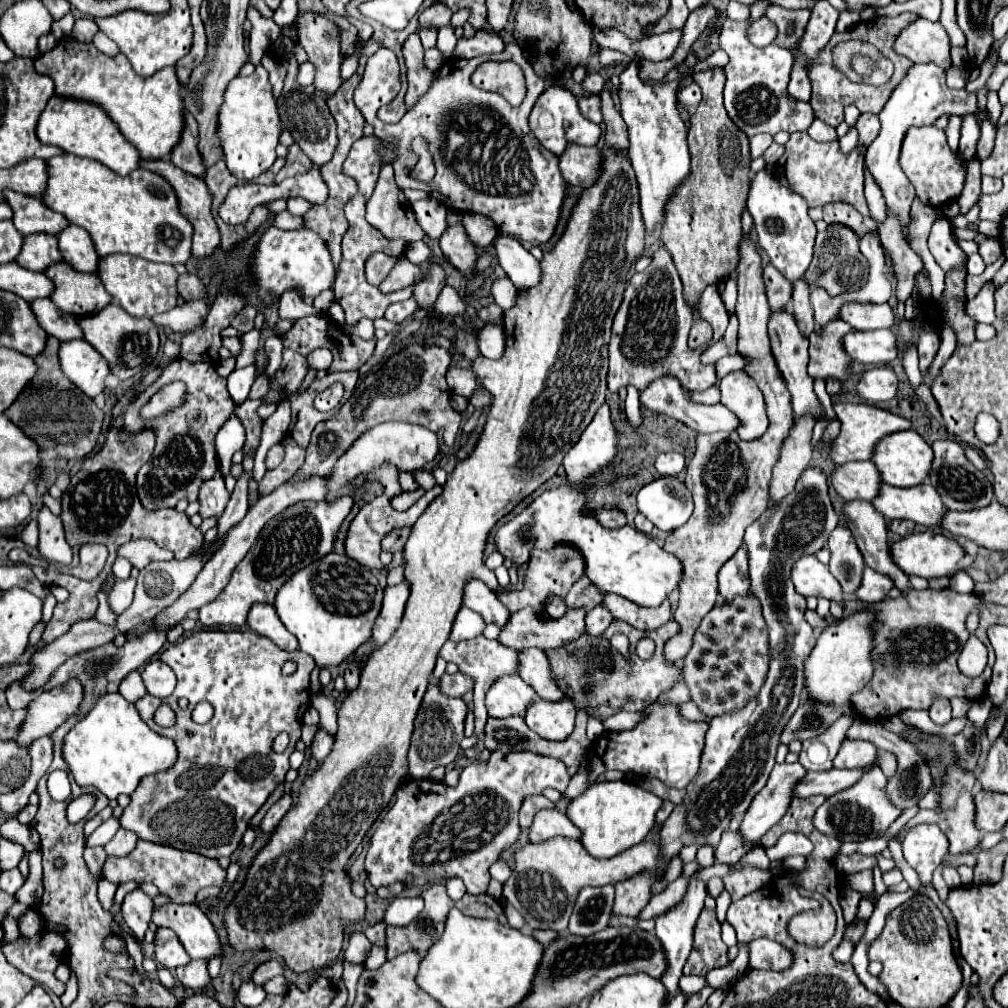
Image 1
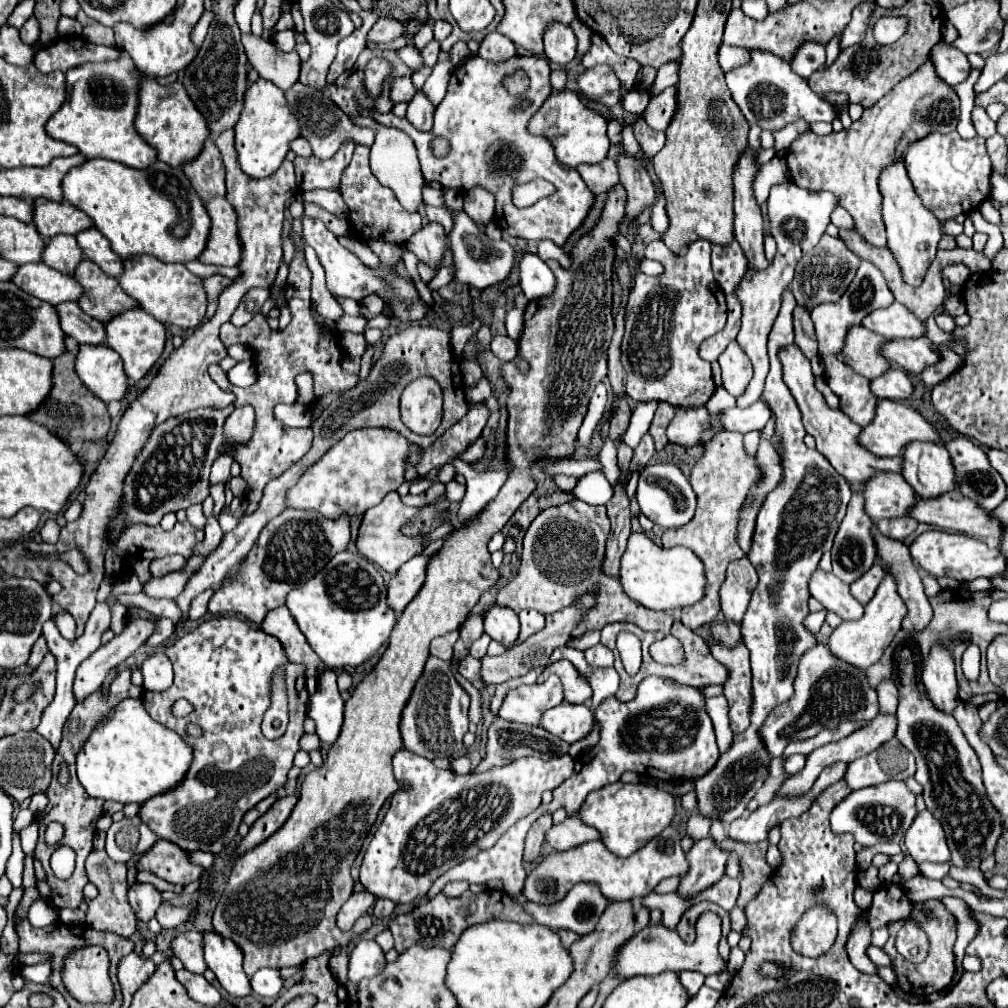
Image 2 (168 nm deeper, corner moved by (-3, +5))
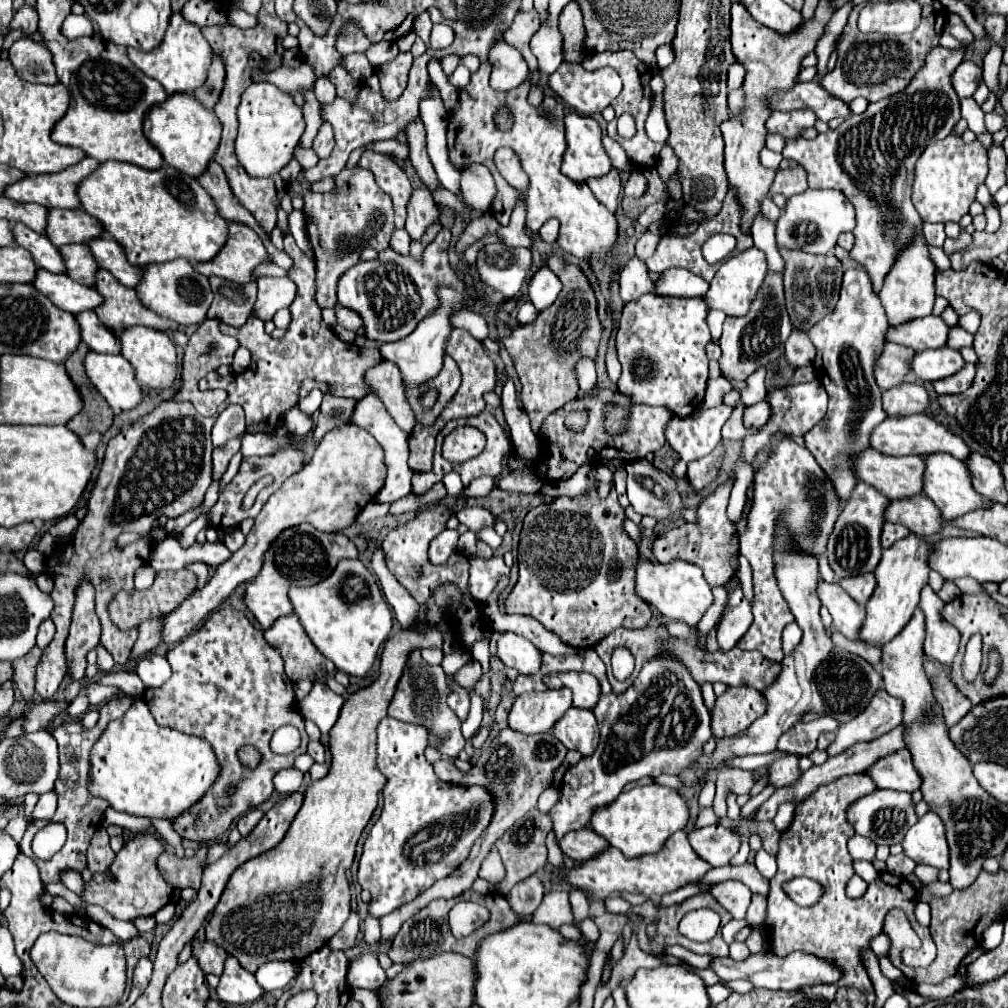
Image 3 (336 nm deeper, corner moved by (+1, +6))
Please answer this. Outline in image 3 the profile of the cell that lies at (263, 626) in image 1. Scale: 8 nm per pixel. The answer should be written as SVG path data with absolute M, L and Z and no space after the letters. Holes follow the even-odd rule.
M296 614L280 618L272 628L264 632L266 642L280 652L284 660L286 676L292 682L320 680L326 674L336 672L336 666L316 652L316 646L308 638Z

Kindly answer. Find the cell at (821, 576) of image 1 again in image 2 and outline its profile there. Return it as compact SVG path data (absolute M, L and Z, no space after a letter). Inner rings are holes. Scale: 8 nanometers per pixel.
M816 569L810 577L810 595L818 599L828 611L838 613L842 619L860 619L864 607L850 595L850 587L834 573Z

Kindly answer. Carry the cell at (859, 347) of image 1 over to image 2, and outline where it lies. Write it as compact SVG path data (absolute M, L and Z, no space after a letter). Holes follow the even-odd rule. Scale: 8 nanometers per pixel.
M926 337L890 339L880 347L880 355L912 373L920 373L926 365L938 361L938 349Z

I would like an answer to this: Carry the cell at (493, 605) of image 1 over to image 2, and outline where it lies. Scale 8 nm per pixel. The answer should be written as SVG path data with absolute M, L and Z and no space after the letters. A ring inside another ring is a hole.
M494 603L494 605L490 605L488 611L484 613L484 631L486 631L492 639L510 645L512 641L516 641L518 631L520 631L518 615L516 615L512 609Z

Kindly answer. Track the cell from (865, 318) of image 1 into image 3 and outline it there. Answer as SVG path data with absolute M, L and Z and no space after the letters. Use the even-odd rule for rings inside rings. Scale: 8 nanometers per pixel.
M926 316L920 320L912 320L912 324L906 324L904 328L892 328L888 330L888 340L908 346L914 352L922 352L928 348L942 348L948 342L950 328L946 322L938 316Z

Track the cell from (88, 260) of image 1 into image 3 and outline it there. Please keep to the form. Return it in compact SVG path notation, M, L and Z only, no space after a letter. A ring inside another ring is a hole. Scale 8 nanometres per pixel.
M92 240L88 242L96 262L100 268L112 272L116 276L116 280L120 280L124 286L128 288L136 288L140 278L142 278L142 268L136 268L132 266L128 260L126 260L126 254L124 254L124 248L116 242L116 240Z

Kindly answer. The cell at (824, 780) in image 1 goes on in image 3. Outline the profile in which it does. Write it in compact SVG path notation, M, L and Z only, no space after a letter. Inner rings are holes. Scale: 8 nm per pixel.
M906 748L876 762L870 770L866 770L866 774L872 776L878 788L914 792L922 784L922 778L912 764L912 754Z

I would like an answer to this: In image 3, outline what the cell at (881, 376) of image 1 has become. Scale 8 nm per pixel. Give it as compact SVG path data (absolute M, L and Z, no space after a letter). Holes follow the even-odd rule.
M908 382L900 384L900 388L886 390L882 394L882 402L888 416L912 416L926 412L930 398L918 382Z

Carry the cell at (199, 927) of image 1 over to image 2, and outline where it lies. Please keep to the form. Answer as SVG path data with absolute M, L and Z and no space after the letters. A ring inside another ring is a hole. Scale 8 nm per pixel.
M202 931L204 961L214 971L220 985L232 997L246 997L252 993L250 979L242 969L240 947L232 939L224 939L214 931Z

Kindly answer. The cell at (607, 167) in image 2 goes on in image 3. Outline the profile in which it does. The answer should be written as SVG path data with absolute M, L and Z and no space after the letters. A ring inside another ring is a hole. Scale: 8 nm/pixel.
M612 168L612 172L600 180L588 180L590 190L594 192L594 196L610 210L616 212L618 208L618 198L620 198L620 190L622 190L622 182L618 172Z

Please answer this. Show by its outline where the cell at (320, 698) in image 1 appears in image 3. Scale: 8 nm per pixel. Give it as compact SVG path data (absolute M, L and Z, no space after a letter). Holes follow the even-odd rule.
M340 560L336 570L320 584L290 588L290 600L314 646L350 676L366 676L380 644L390 638L392 610L376 584L376 576L360 560Z

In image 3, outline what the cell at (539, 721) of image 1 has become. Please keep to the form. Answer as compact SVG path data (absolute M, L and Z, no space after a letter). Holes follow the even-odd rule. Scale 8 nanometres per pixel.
M572 708L560 724L552 730L552 734L568 748L568 750L578 750L584 756L590 756L600 740L600 730L596 724L596 718L590 710L580 710Z

